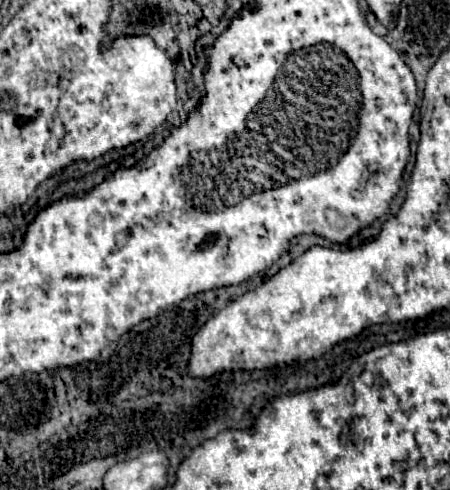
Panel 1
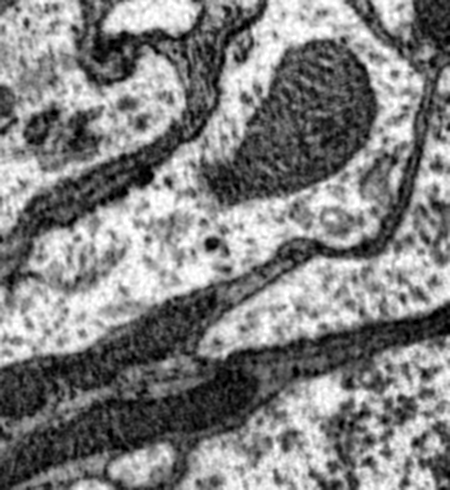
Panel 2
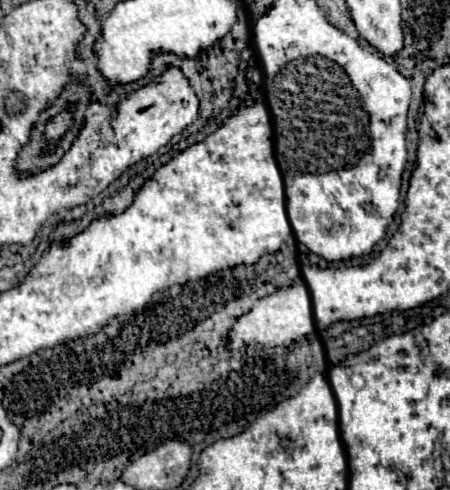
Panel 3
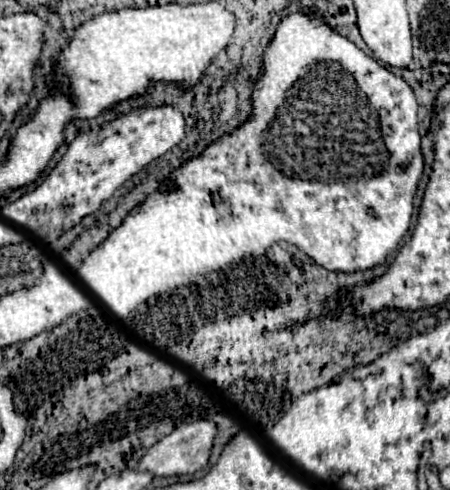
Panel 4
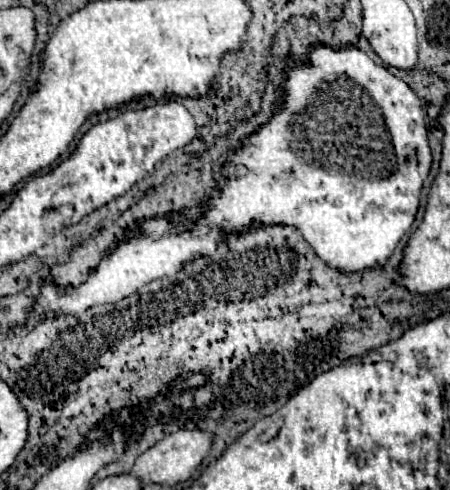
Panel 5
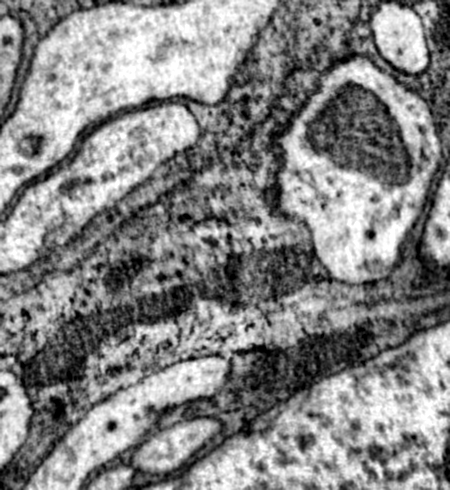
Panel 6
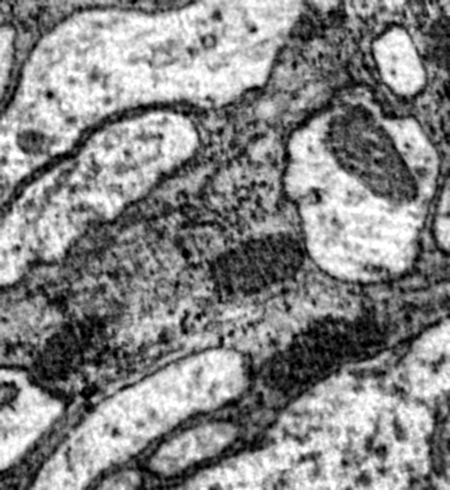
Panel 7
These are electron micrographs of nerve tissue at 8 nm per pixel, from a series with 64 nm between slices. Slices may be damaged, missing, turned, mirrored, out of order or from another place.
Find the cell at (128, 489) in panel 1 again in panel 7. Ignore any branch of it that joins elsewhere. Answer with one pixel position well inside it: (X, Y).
(202, 442)

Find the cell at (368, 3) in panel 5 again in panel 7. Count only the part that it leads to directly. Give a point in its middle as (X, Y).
(401, 68)

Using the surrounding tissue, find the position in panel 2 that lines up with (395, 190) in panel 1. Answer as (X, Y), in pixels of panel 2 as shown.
(394, 181)

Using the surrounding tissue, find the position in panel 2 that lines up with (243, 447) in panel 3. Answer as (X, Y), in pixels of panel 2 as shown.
(230, 445)

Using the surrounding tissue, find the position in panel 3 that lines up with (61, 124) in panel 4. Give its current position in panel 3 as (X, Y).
(81, 109)

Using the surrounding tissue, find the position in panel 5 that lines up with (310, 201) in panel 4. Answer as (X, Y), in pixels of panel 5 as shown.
(318, 191)

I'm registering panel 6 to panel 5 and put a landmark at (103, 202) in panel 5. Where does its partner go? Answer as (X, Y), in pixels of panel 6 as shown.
(102, 200)

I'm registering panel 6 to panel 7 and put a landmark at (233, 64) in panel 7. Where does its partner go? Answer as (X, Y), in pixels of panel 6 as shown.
(229, 65)

